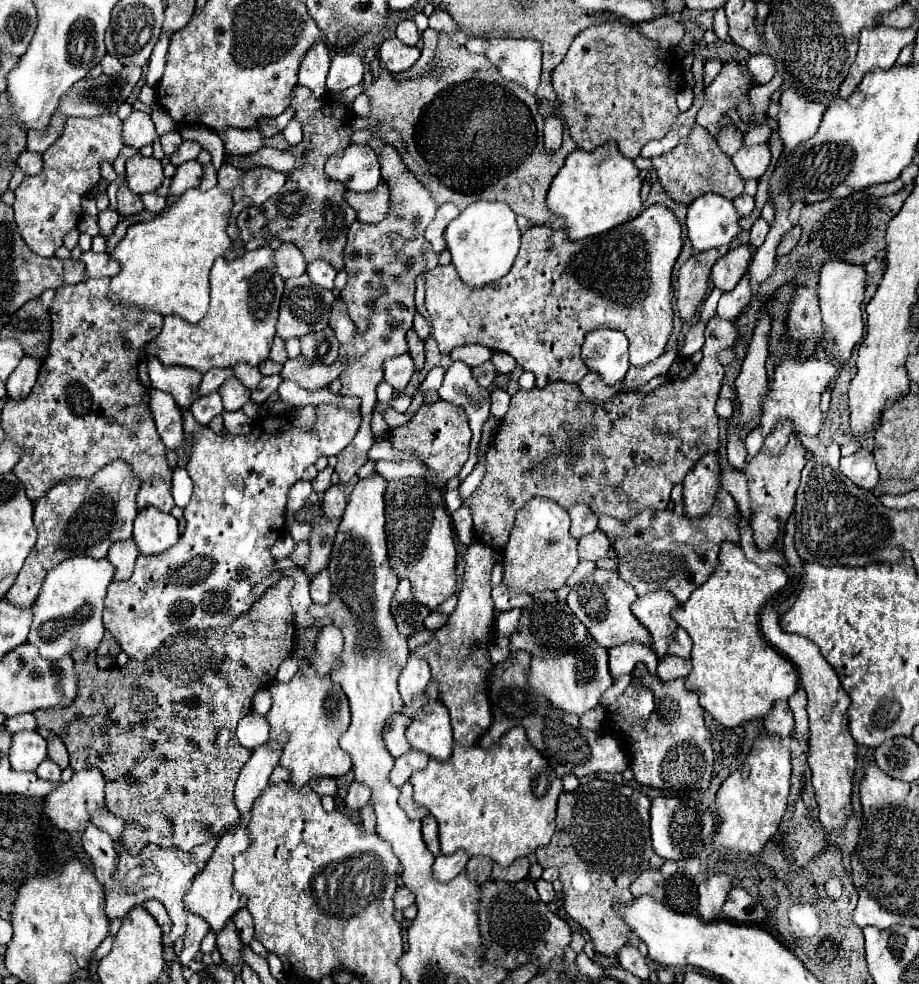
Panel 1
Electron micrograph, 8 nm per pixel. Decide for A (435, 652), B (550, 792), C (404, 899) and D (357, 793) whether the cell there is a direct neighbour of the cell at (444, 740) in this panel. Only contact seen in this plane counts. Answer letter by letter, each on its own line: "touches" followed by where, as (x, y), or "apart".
A: touches (449, 717)
B: touches (448, 757)
C: apart
D: apart

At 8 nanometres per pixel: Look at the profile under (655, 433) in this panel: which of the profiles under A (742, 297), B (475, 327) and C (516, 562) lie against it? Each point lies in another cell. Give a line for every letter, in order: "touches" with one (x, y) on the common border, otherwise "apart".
A: touches (724, 319)
B: touches (554, 381)
C: touches (522, 507)

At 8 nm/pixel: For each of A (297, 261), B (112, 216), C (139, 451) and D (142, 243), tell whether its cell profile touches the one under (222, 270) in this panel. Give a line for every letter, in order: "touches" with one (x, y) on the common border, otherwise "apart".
A: touches (276, 267)
B: apart
C: touches (157, 334)
D: touches (209, 298)

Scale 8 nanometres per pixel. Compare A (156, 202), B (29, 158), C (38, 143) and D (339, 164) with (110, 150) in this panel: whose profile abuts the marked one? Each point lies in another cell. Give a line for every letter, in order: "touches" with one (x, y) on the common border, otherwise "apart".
A: apart
B: touches (41, 168)
C: touches (57, 138)
D: apart

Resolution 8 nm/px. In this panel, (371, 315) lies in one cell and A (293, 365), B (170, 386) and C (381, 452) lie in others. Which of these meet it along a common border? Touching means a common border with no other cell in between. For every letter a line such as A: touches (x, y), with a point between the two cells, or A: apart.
A: touches (345, 366)
B: apart
C: touches (368, 451)

